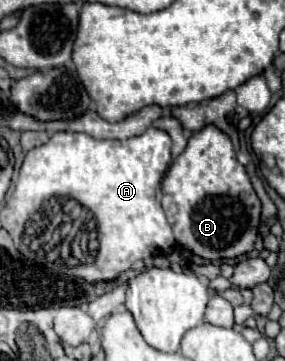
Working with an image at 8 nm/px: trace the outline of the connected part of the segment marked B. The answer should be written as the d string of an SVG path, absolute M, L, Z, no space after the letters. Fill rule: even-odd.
M213 125L193 133L185 151L171 163L163 179L163 209L167 221L173 227L175 241L203 259L225 261L253 251L259 229L259 217L261 217L261 201L255 189L251 187L245 167L239 165L235 159L235 149L231 145L231 139Z

